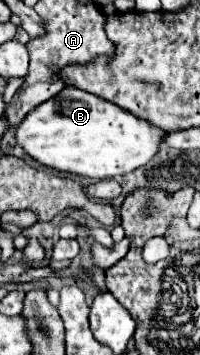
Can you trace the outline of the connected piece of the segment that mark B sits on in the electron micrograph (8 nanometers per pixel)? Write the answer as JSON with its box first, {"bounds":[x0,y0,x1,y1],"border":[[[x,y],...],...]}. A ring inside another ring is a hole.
{"bounds":[17,87,167,179],"border":[[[65,87],[57,97],[39,105],[17,125],[17,143],[39,163],[53,167],[57,171],[83,175],[91,179],[111,179],[135,171],[137,167],[149,163],[149,159],[159,151],[159,145],[167,133],[147,119],[139,119],[129,111],[123,111],[119,105],[91,95],[87,91]]]}

